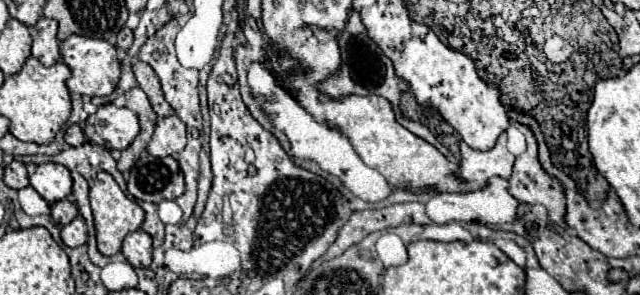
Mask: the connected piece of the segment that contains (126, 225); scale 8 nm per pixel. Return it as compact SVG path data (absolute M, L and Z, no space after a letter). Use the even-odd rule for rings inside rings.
M99 172L97 178L93 180L91 186L91 208L93 208L93 216L95 216L95 230L97 230L97 248L103 256L115 256L121 250L121 242L129 232L135 232L141 228L143 220L145 220L145 212L143 208L129 200L123 190L117 186L117 182L113 180L111 174L107 172Z

